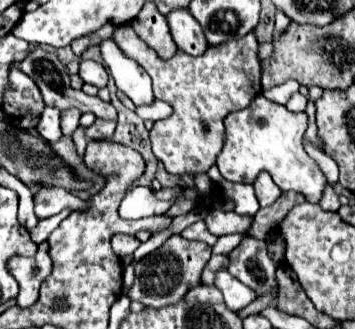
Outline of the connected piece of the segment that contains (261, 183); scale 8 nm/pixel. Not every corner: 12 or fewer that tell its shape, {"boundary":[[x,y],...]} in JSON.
{"boundary":[[267,172],[253,188],[259,206],[269,206],[281,196]]}

